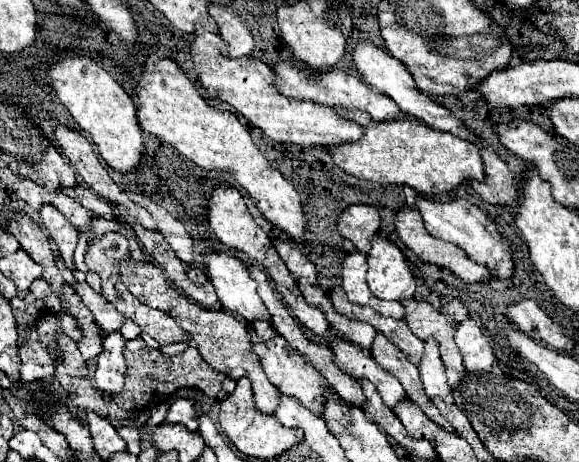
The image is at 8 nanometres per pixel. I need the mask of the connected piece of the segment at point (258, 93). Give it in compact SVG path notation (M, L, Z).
M205 29L195 31L191 43L191 59L195 63L197 77L209 95L233 105L237 113L245 115L251 125L263 129L265 135L279 143L295 143L301 147L337 147L341 143L355 143L361 139L365 127L341 117L331 107L321 107L309 101L299 103L281 95L275 87L277 73L269 65L255 57L233 59L229 57L227 49L227 43L219 35Z

